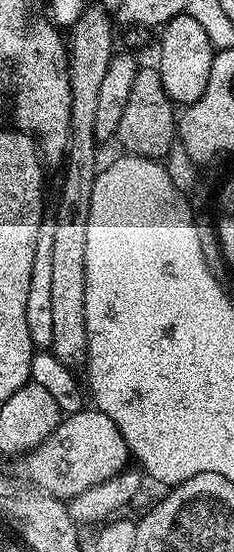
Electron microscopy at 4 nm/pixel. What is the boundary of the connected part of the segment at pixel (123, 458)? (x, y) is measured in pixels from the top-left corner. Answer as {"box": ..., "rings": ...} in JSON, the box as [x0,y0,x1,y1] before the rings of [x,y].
{"box":[22,407,129,499],"rings":[[[94,407],[79,409],[76,413],[71,413],[60,420],[59,425],[37,448],[32,449],[30,453],[22,458],[23,472],[22,476],[32,485],[38,486],[46,493],[51,493],[54,497],[70,499],[81,495],[81,491],[89,491],[97,483],[103,483],[105,479],[111,479],[113,475],[123,472],[129,465],[129,450],[127,443],[117,423],[109,419]]]}

